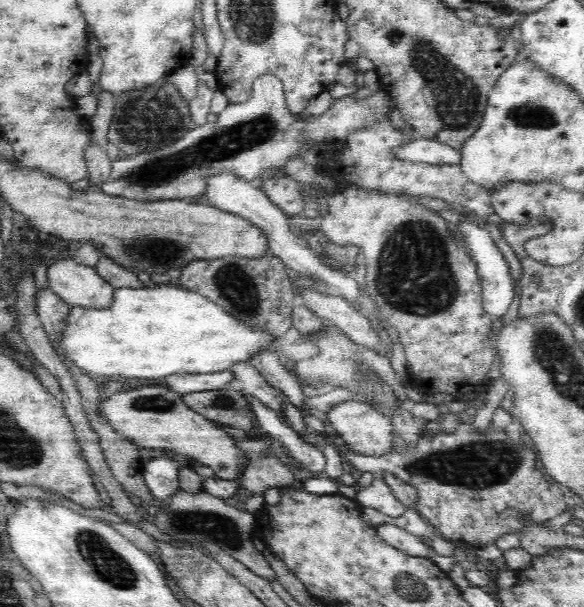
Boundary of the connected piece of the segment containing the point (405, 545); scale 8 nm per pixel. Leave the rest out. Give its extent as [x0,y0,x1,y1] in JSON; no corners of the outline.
[376,523,434,558]

